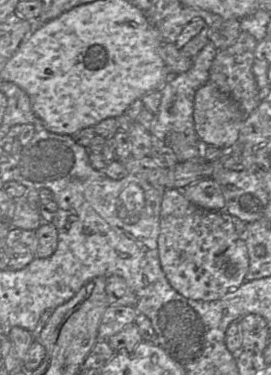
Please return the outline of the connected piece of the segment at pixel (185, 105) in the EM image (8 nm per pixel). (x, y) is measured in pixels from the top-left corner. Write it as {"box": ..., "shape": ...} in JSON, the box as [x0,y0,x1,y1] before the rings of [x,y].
{"box":[151,41,216,143],"shape":[[[209,41],[201,52],[193,58],[192,66],[188,71],[172,75],[161,87],[161,103],[151,128],[151,135],[156,142],[164,143],[167,135],[171,132],[184,132],[194,128],[194,96],[199,88],[209,82],[210,68],[216,53],[216,47]]]}

